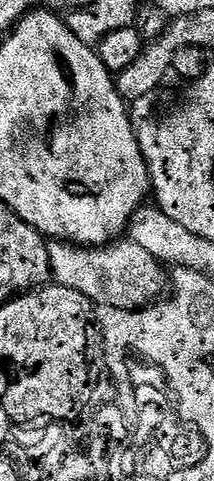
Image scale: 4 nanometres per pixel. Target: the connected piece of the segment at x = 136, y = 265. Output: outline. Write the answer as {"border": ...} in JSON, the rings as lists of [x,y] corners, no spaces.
{"border":[[[129,238],[101,246],[47,239],[46,249],[53,283],[68,286],[68,290],[80,290],[80,294],[87,296],[99,309],[135,312],[138,308],[147,308],[155,303],[167,291],[167,269],[156,258],[152,258],[144,246],[136,246]]]}

